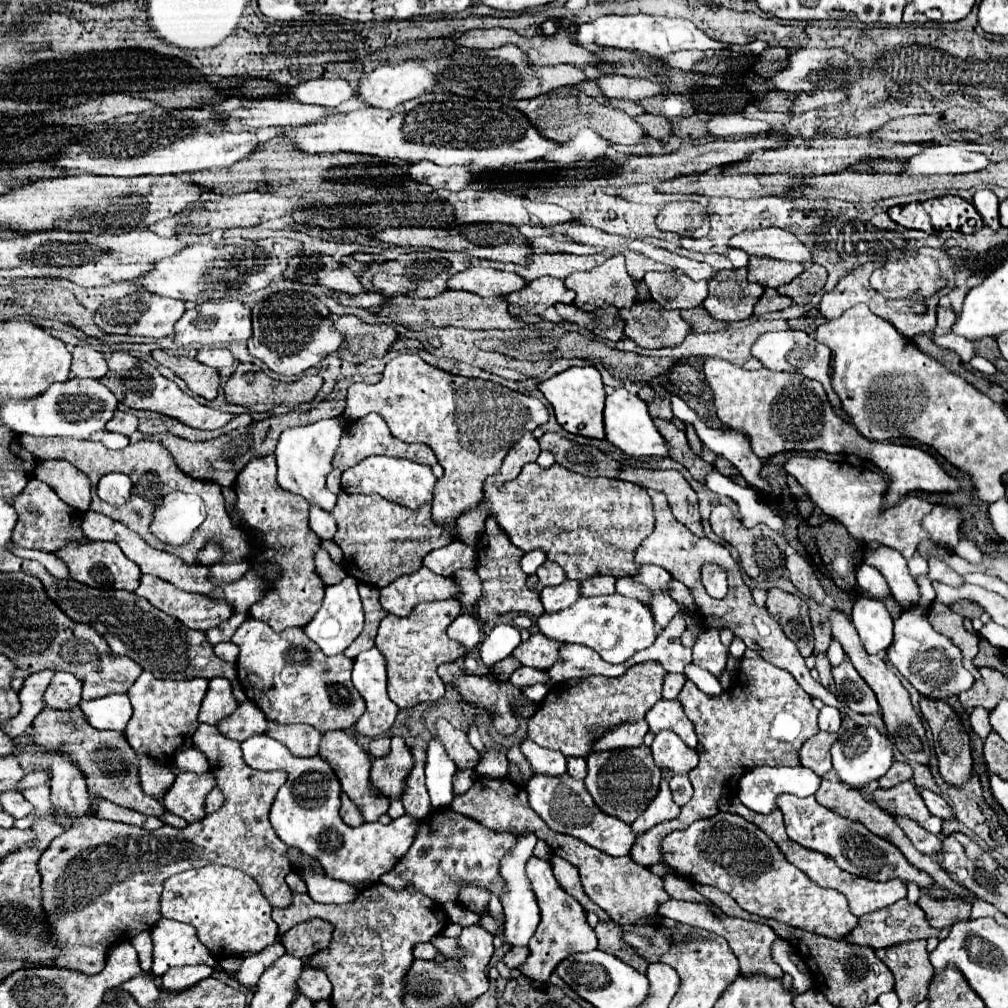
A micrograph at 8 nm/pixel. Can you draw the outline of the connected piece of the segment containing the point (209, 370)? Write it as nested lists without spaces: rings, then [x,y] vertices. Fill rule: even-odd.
[[[153,351],[153,359],[159,365],[169,367],[177,377],[181,377],[189,389],[207,399],[213,401],[217,397],[217,389],[219,389],[219,371],[213,367],[207,367],[195,359],[189,357],[177,357],[177,355],[169,355],[167,351]]]

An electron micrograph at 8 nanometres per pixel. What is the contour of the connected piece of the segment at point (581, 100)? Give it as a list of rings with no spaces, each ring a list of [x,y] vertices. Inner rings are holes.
[[[561,87],[551,93],[533,97],[533,99],[521,99],[515,103],[515,109],[519,109],[545,139],[551,139],[555,143],[563,143],[577,129],[583,129],[583,127],[589,127],[595,133],[599,133],[603,139],[607,139],[611,143],[619,143],[619,145],[637,145],[643,139],[643,129],[639,127],[639,123],[633,117],[625,115],[619,109],[599,105],[593,97],[581,93],[573,87]]]

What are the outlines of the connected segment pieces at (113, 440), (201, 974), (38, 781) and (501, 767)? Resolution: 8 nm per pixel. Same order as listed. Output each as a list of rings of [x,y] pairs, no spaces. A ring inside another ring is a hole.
[[[103,431],[101,435],[103,435],[101,443],[103,443],[107,449],[125,449],[125,447],[129,445],[129,439],[123,437],[123,435],[119,435],[119,433],[107,433],[107,431]]]
[[[183,965],[183,967],[171,967],[161,979],[165,991],[183,991],[211,975],[213,975],[213,967],[209,965]]]
[[[33,771],[29,775],[25,775],[25,779],[21,781],[21,787],[37,787],[37,785],[43,785],[49,781],[49,775],[45,771]]]
[[[487,749],[485,753],[479,753],[481,761],[479,765],[475,767],[475,771],[483,777],[493,777],[493,779],[501,779],[507,775],[507,759],[505,759],[505,753],[497,753],[497,751],[491,751]]]

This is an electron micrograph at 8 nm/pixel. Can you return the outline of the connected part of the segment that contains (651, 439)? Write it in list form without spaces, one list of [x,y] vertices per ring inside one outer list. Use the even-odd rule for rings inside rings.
[[[625,387],[615,389],[613,393],[607,395],[605,433],[607,441],[611,441],[615,447],[619,447],[623,453],[631,457],[669,457],[669,445],[655,429],[645,401],[641,401],[637,395],[631,395]]]

